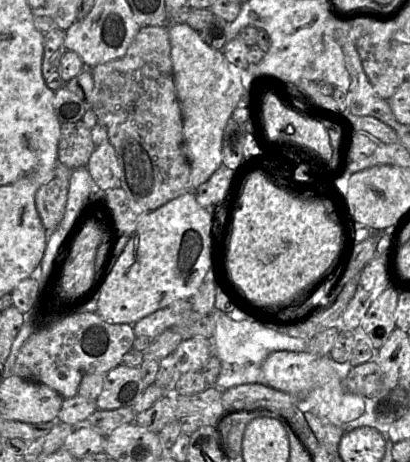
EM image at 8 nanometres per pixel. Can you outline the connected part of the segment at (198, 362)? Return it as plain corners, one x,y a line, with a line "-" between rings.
205,337
185,338
172,354
173,363
181,374
200,372
213,354
213,339

